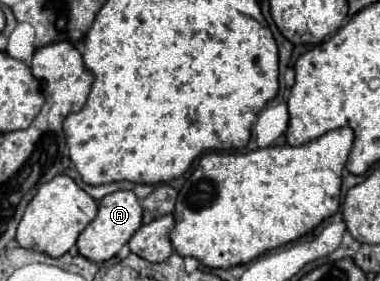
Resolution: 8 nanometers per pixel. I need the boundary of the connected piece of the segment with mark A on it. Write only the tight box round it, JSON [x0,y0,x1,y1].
[77,191,143,263]

